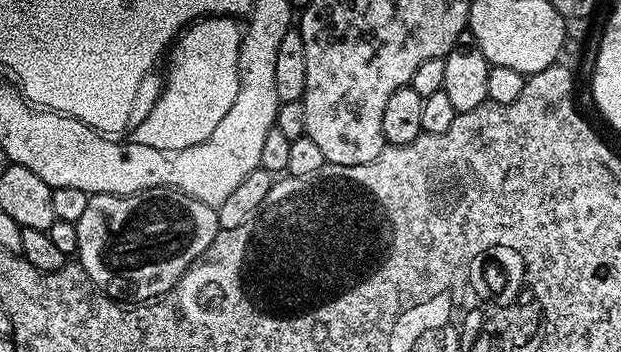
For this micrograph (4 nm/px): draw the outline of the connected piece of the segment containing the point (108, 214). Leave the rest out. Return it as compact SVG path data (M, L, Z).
M170 187L133 195L93 195L75 225L80 268L104 294L133 304L165 295L220 230L215 207Z

